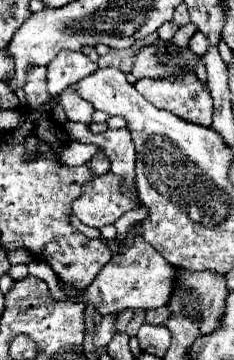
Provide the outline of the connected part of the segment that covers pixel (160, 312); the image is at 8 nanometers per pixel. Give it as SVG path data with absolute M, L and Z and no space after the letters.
M154 308L146 312L146 322L154 326L164 326L168 322L168 316L170 316L168 308Z

